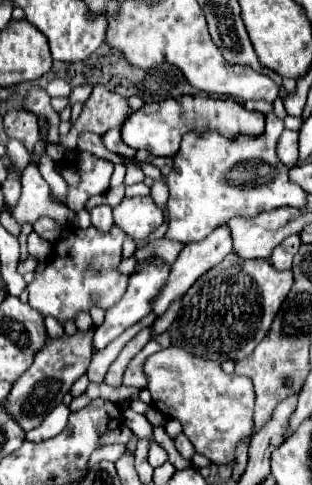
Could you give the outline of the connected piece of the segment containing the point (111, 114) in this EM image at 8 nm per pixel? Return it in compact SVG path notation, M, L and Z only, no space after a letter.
M99 84L93 88L89 100L83 104L83 112L73 124L71 132L63 138L63 146L75 148L75 138L85 132L95 132L103 136L107 130L121 126L127 114L129 114L127 98Z

